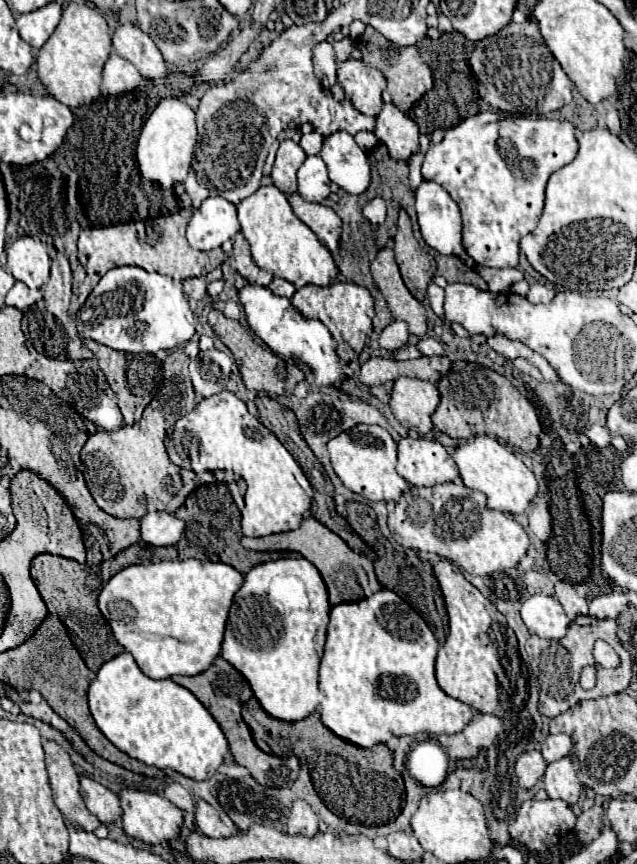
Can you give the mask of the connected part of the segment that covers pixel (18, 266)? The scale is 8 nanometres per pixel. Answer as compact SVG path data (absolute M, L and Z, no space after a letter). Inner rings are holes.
M31 236L17 238L7 250L7 272L29 288L41 288L49 280L49 264L45 246Z

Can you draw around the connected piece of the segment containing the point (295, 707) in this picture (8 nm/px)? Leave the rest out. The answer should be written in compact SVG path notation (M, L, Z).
M281 558L259 564L245 574L243 586L233 598L221 656L233 664L251 684L251 690L263 710L277 720L297 722L307 718L319 704L319 662L325 646L325 630L329 624L329 598L319 570L305 558Z

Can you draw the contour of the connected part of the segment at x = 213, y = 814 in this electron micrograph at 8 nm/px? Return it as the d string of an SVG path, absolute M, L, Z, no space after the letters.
M197 800L195 802L195 826L199 832L203 832L209 838L227 838L231 834L239 834L239 830L233 824L225 824L217 810L207 804L205 800Z

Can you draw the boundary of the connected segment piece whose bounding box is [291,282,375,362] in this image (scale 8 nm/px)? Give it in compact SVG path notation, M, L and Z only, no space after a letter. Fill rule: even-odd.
M337 282L331 284L327 288L321 286L303 286L299 288L293 298L291 298L293 306L305 316L305 318L313 318L313 320L321 320L329 332L333 334L333 338L337 340L337 354L343 362L351 362L357 360L365 340L372 332L372 320L375 316L373 312L373 296L369 294L367 288L355 284L355 282Z

